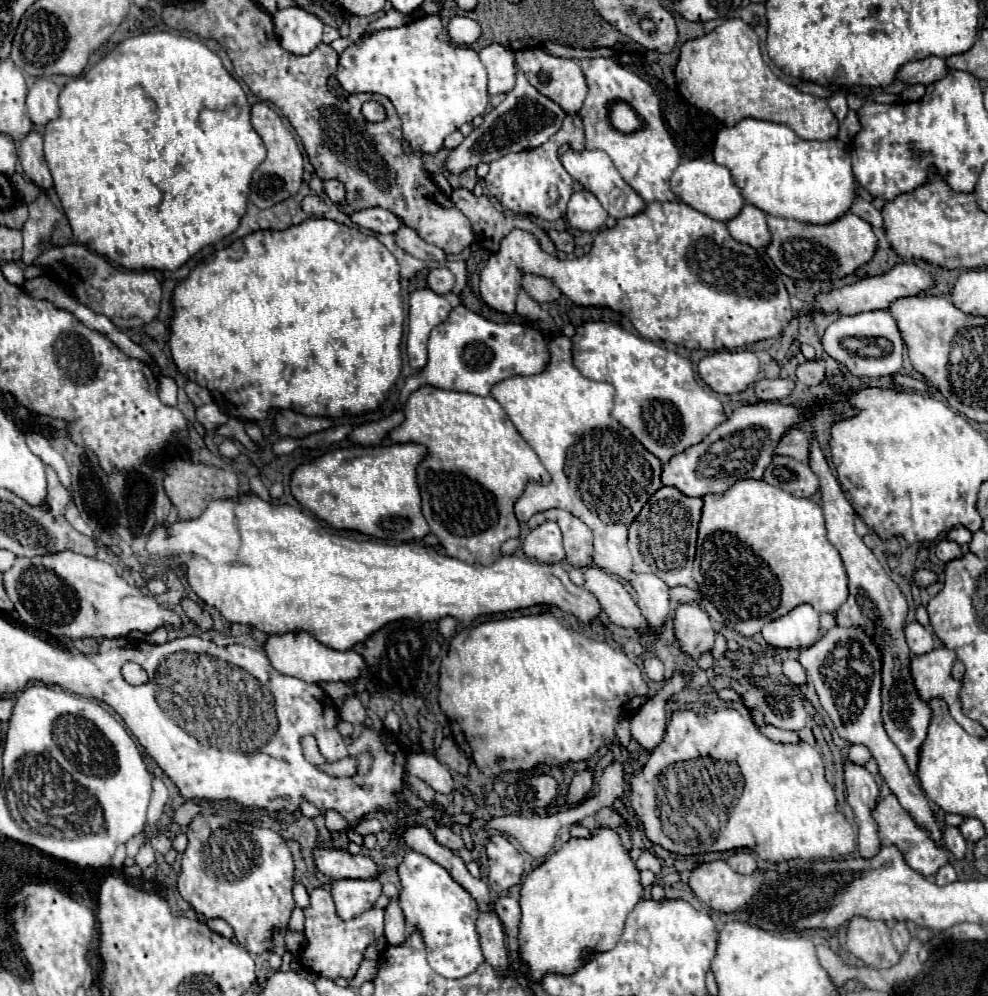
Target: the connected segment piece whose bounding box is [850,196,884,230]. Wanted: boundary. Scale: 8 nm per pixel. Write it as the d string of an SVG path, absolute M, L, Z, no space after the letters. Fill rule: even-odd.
M860 196L854 200L854 204L852 204L850 212L854 212L856 216L860 216L860 218L862 218L862 220L866 220L868 224L872 224L874 228L880 228L880 230L882 230L882 226L884 226L884 220L882 220L880 210L876 210L870 202L862 200Z

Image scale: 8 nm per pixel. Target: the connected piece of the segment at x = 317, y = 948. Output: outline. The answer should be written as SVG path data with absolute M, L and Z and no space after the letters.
M314 888L310 892L310 908L304 910L306 914L306 948L302 952L302 964L312 970L314 974L326 976L326 978L344 978L352 980L364 960L364 950L376 936L382 936L384 932L384 910L370 908L368 912L352 918L352 920L340 920L336 914L336 906L332 900L330 890L326 888Z

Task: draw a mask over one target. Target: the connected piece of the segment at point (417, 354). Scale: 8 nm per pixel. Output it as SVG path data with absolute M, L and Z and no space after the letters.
M430 288L416 290L410 294L408 314L408 340L406 340L406 352L408 362L414 370L422 370L426 366L426 344L430 330L444 322L452 310L450 302L432 292Z

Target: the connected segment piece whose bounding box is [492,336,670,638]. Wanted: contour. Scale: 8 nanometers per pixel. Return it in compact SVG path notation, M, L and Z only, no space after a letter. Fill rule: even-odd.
M556 336L550 342L550 364L542 374L534 376L510 376L492 386L492 396L496 402L506 410L508 418L520 432L520 436L532 446L532 450L540 456L544 468L550 474L548 484L528 482L524 494L518 498L514 512L520 522L526 522L532 514L544 512L550 508L562 508L578 516L594 534L594 564L610 574L616 574L634 588L636 604L642 616L648 622L648 630L656 634L664 628L670 616L670 602L668 602L668 586L654 574L634 574L632 572L632 558L628 552L628 526L638 516L642 506L648 498L662 486L660 472L662 462L650 454L624 426L620 426L612 416L612 400L614 388L606 382L594 382L584 378L578 368L572 364L572 342L566 336Z

